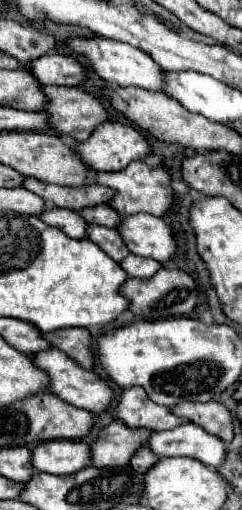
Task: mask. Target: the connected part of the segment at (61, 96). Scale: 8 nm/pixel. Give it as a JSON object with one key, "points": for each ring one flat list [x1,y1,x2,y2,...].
{"points":[[44,86,50,104,46,112,50,114,52,128,66,138,84,142,92,136,94,128,110,122,110,114,104,108,102,98,74,86]]}

